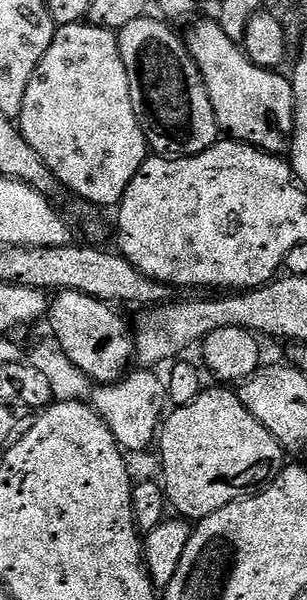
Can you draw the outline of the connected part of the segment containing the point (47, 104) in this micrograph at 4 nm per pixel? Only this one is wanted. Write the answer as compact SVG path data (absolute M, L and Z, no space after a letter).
M88 23L60 26L51 39L51 47L47 47L47 55L39 59L31 83L27 83L19 128L23 139L35 147L39 159L43 159L64 188L66 185L93 205L120 205L131 179L135 179L139 167L143 167L147 142L131 103L131 83L119 51L117 33Z

